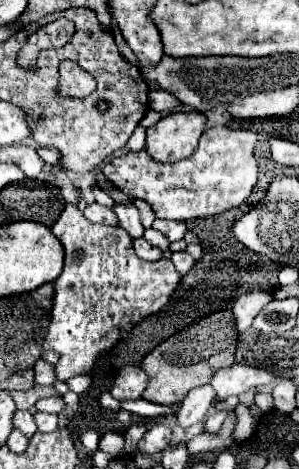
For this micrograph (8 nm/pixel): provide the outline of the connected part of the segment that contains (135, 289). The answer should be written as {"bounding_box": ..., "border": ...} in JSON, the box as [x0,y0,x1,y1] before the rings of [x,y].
{"bounding_box":[42,204,180,382],"border":[[[66,204],[62,216],[52,226],[52,232],[64,246],[64,270],[62,276],[58,276],[54,282],[52,320],[42,342],[42,350],[56,350],[60,354],[56,376],[64,382],[66,378],[88,374],[100,354],[108,352],[116,346],[116,342],[124,340],[144,318],[162,310],[170,302],[170,296],[180,282],[180,274],[176,272],[170,258],[160,258],[156,262],[140,260],[134,254],[132,238],[126,234],[126,230],[122,230],[120,226],[88,222],[78,210],[77,204]]]}

